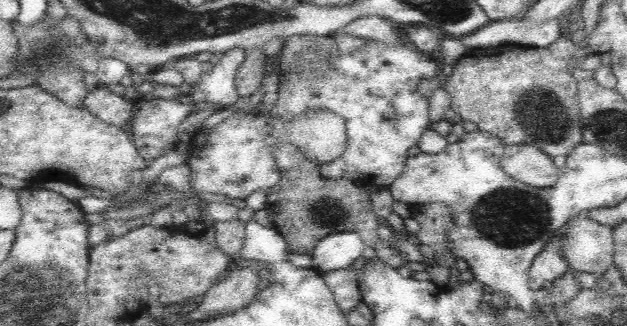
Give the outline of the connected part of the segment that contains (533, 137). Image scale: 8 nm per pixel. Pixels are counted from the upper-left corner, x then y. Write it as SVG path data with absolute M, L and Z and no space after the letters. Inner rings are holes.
M562 32L556 42L548 48L516 46L506 44L504 50L468 50L454 66L454 74L444 82L444 90L452 98L452 110L464 120L470 120L478 130L490 132L512 146L538 146L548 156L568 156L576 146L582 144L582 116L578 104L578 82L574 80L572 58L576 46L568 32Z

